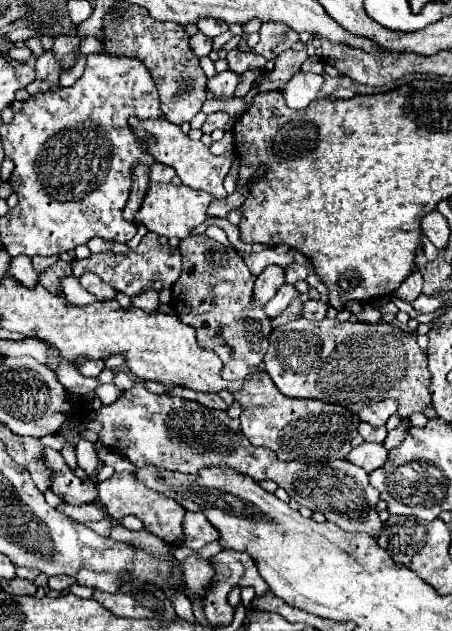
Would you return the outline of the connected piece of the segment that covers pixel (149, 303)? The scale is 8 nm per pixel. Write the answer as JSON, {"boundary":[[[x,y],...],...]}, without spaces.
{"boundary":[[[145,289],[139,297],[133,299],[133,305],[145,309],[145,311],[159,311],[161,301],[159,301],[159,293],[155,289]]]}

